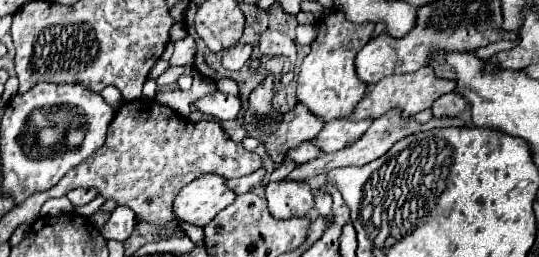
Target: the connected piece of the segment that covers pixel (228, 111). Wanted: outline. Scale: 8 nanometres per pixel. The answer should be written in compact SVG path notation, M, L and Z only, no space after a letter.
M219 90L195 100L193 106L199 112L213 116L213 118L219 118L219 120L233 120L241 110L241 102L239 102L237 96L225 94L225 92L219 92Z

